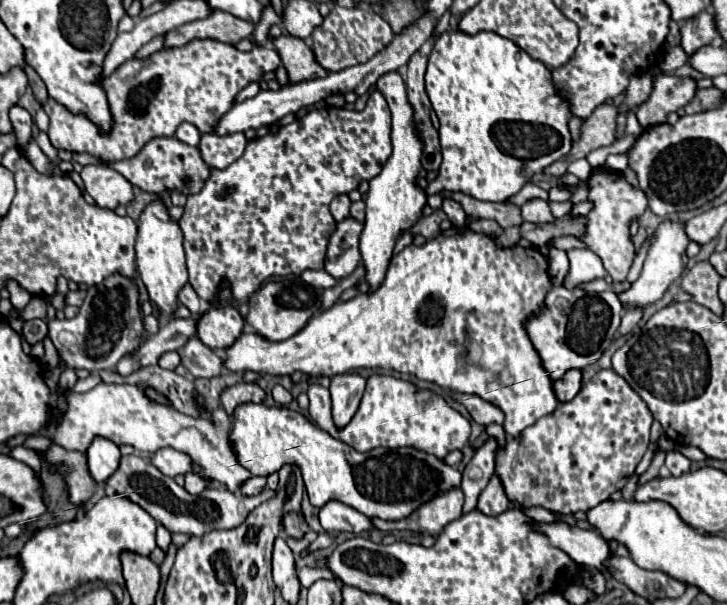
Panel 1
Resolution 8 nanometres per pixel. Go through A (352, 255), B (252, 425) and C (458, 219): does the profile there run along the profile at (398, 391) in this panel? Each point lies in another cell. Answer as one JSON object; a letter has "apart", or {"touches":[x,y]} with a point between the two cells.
{"A":"apart","B":{"touches":[373,447]},"C":"apart"}

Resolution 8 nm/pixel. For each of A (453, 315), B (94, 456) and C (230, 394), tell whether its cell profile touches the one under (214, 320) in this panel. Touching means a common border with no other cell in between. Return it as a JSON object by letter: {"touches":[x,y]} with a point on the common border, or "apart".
{"A":{"touches":[235,341]},"B":"apart","C":"apart"}

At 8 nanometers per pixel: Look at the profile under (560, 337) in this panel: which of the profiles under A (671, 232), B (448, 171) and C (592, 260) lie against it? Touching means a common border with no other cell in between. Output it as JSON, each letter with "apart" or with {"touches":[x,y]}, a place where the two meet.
{"A":{"touches":[619,299]},"B":"apart","C":{"touches":[565,275]}}

